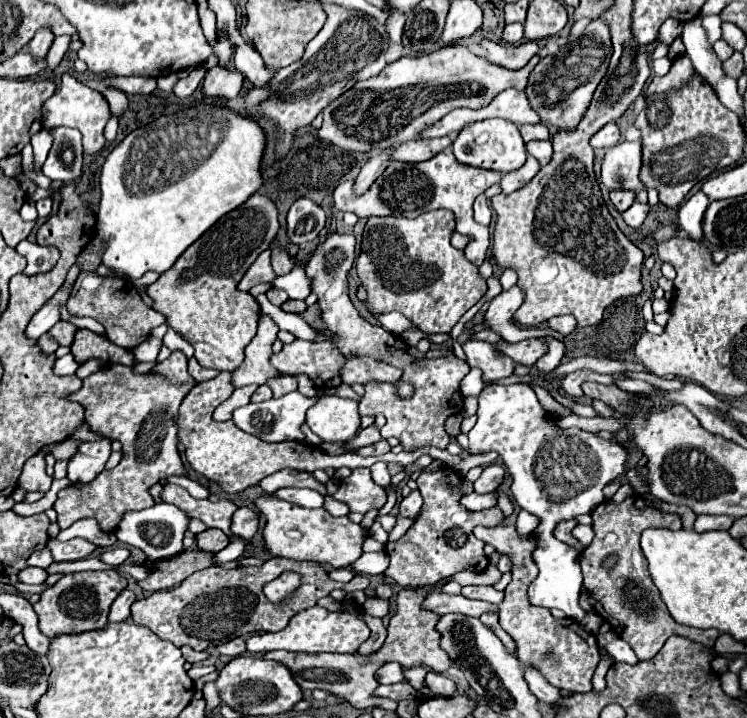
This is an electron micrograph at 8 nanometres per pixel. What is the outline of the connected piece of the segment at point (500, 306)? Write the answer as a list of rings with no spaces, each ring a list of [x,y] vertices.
[[[514,285],[508,291],[502,291],[500,295],[496,295],[490,305],[488,311],[484,315],[484,325],[488,329],[494,329],[502,335],[504,341],[508,343],[520,343],[522,339],[530,339],[530,337],[552,337],[556,341],[564,341],[566,337],[558,331],[552,331],[550,327],[532,327],[532,329],[524,329],[512,323],[512,315],[514,311],[524,303],[524,291]]]

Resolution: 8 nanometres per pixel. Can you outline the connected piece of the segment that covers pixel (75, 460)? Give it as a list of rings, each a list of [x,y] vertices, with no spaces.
[[[100,439],[94,443],[82,443],[78,453],[70,457],[68,463],[68,479],[70,483],[90,483],[94,481],[100,471],[104,469],[110,453],[112,453],[112,441]]]

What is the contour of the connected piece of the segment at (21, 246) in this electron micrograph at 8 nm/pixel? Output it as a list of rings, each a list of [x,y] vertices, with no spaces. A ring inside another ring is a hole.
[[[28,239],[20,241],[16,245],[16,251],[26,257],[28,265],[24,269],[26,275],[34,275],[34,273],[42,273],[42,271],[48,271],[56,265],[58,261],[58,249],[56,247],[42,247],[38,243],[32,243]]]

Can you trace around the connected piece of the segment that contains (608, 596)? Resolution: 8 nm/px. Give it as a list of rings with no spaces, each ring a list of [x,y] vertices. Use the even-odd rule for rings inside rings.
[[[630,495],[622,503],[614,503],[606,499],[592,511],[592,517],[594,517],[592,527],[596,537],[594,537],[594,543],[580,553],[580,565],[584,573],[584,587],[598,601],[594,611],[612,625],[612,631],[618,637],[622,637],[626,643],[630,643],[630,647],[636,651],[640,661],[654,657],[662,649],[666,639],[672,635],[682,635],[682,637],[688,637],[690,641],[702,643],[704,647],[712,647],[716,637],[720,635],[718,629],[702,631],[702,629],[680,625],[670,617],[670,613],[666,611],[666,605],[662,603],[658,595],[658,589],[654,587],[648,575],[646,559],[640,549],[640,535],[646,527],[672,527],[674,531],[678,531],[682,529],[680,515],[652,509],[642,495]],[[612,551],[618,555],[618,563],[612,571],[606,571],[602,567],[602,561]]]

